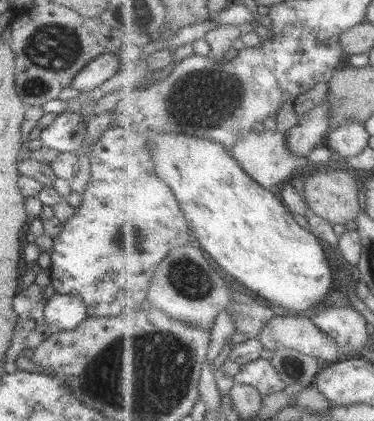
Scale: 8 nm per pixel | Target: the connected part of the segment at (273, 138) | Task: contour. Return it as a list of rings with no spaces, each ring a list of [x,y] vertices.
[[[255,129],[248,136],[245,136],[243,140],[239,140],[233,155],[248,171],[248,174],[262,186],[271,189],[278,186],[278,184],[286,184],[291,180],[294,170],[312,164],[312,162],[308,161],[308,157],[298,156],[291,151],[291,148],[287,146],[287,136],[288,131],[286,130]]]

